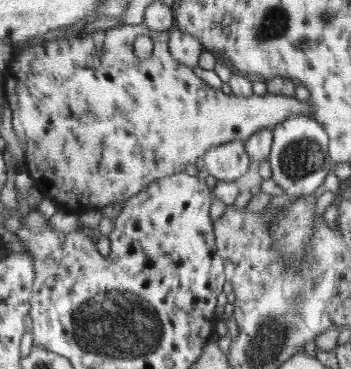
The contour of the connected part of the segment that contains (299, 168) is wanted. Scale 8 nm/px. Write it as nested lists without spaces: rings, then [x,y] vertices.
[[[298,114],[275,126],[273,135],[269,158],[273,170],[272,179],[291,197],[316,192],[334,166],[329,151],[329,134],[324,125],[312,115]]]

